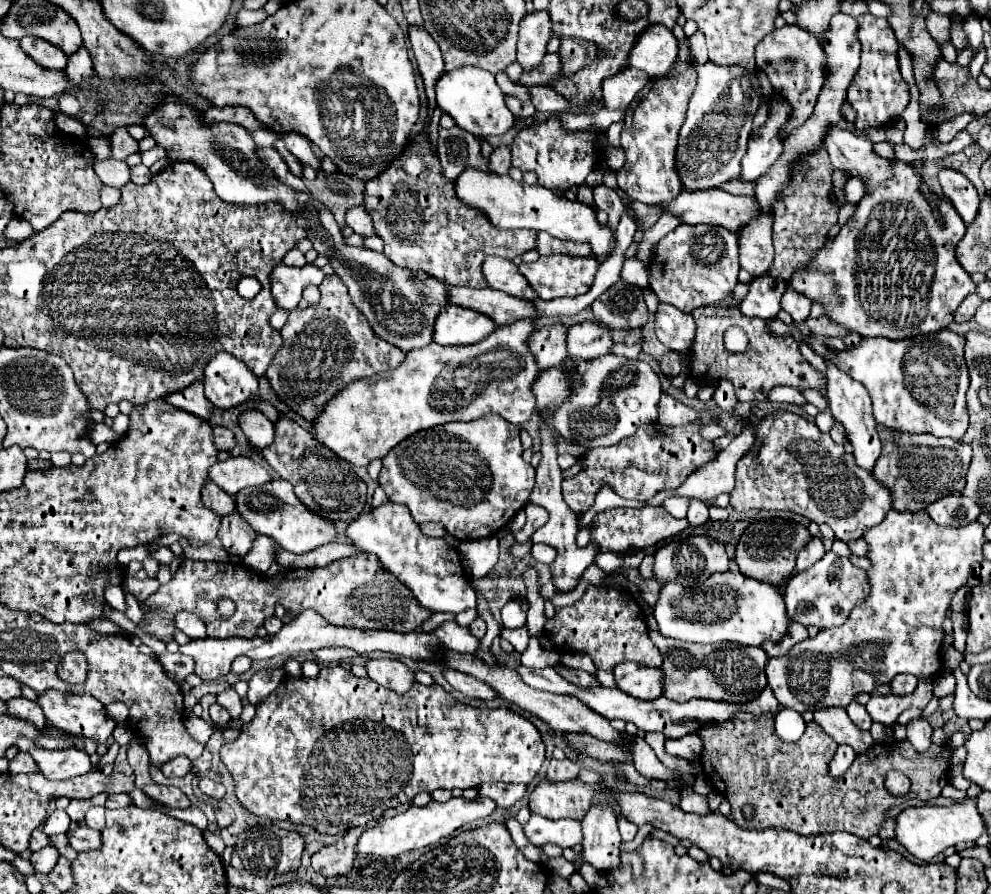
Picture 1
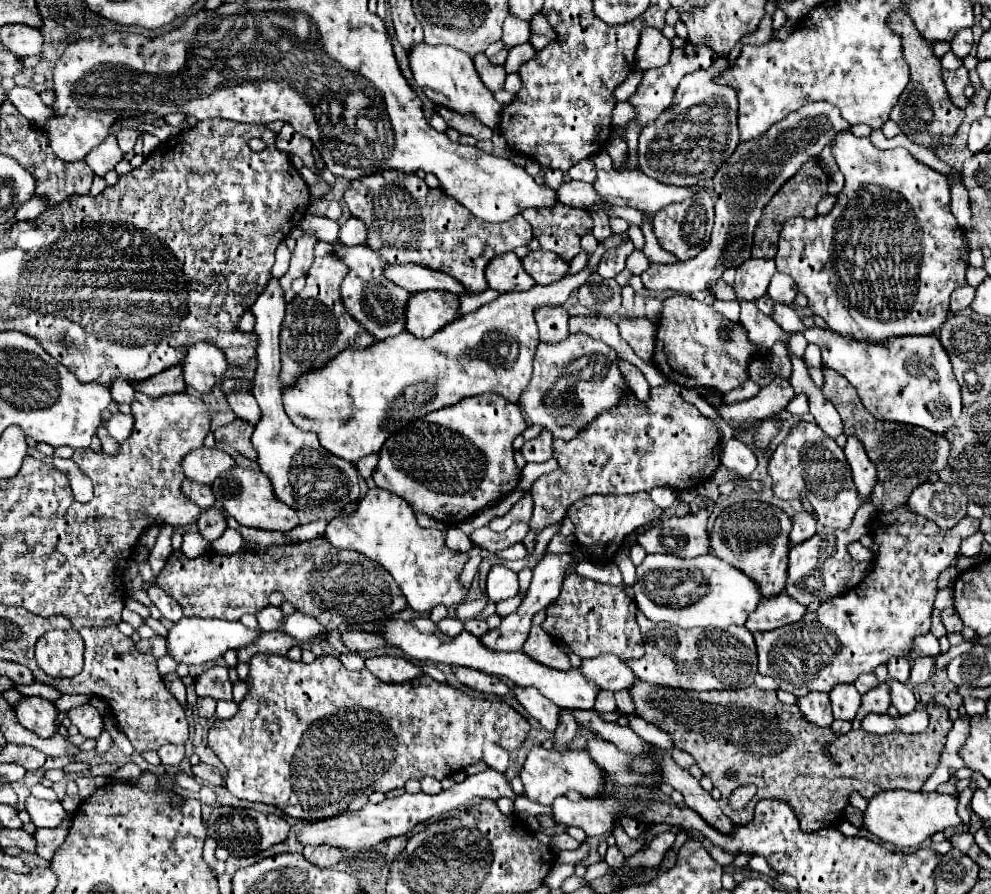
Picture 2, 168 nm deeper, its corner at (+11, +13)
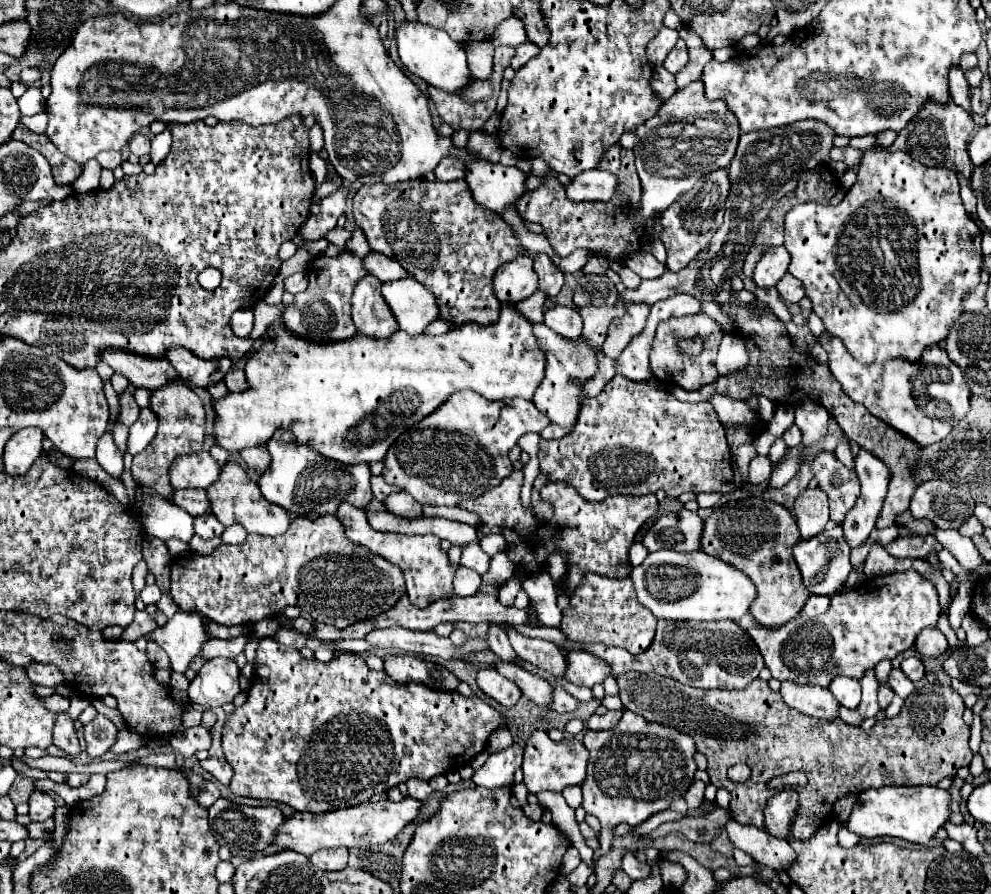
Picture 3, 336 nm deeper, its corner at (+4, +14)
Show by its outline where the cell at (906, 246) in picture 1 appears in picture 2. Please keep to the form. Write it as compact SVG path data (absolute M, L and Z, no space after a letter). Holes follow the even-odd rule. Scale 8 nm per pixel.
M848 131L838 133L836 143L832 145L832 153L838 161L840 171L846 177L846 185L838 193L838 201L828 215L816 215L812 219L794 217L794 219L788 219L784 223L784 227L780 231L780 239L778 239L778 253L774 257L778 261L778 271L790 275L796 281L798 291L808 297L810 311L814 315L820 315L832 333L848 335L856 341L866 341L866 343L880 343L880 341L886 341L890 337L904 337L904 335L934 335L934 333L938 333L940 325L948 317L948 301L950 301L952 291L966 285L964 275L968 269L968 253L970 253L968 245L964 243L964 229L958 225L956 217L950 211L950 183L948 183L946 175L942 175L942 173L926 167L924 163L916 161L902 147L896 147L890 151L880 151L870 143L868 137L856 137Z

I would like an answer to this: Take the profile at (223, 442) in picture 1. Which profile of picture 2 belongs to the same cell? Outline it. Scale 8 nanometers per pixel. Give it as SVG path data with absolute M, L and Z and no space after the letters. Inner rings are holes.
M234 419L232 423L228 423L226 427L220 427L218 431L214 431L216 441L224 441L228 443L232 449L236 449L240 455L244 455L250 461L256 461L256 451L252 449L250 437L252 437L252 425L248 421L242 419Z

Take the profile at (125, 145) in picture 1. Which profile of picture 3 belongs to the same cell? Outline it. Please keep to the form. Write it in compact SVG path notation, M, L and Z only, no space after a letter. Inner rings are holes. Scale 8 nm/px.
M135 134L129 142L129 150L135 154L135 156L143 156L143 154L149 154L149 136L143 136L143 134Z

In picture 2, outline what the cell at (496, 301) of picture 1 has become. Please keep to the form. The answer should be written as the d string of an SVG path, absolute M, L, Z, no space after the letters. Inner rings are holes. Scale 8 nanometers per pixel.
M386 265L384 267L384 277L388 281L392 281L394 285L416 293L416 291L428 291L428 289L436 289L436 291L448 291L448 293L464 293L460 289L460 283L456 283L456 279L448 277L446 273L428 269L428 267L420 267L420 265Z

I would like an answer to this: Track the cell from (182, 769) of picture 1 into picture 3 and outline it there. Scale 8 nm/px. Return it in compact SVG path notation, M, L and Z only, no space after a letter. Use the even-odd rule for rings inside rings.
M199 724L195 728L187 728L181 734L175 734L169 740L169 744L175 754L181 754L183 758L191 758L199 750L209 750L211 734L207 728L203 728L203 724Z

